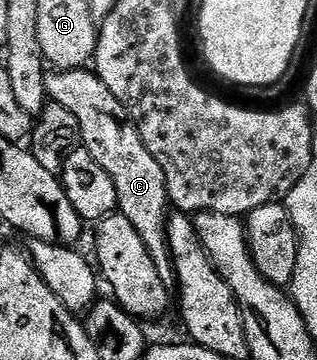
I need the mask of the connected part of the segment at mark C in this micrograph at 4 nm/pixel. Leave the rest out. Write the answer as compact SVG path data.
M80 69L78 71L56 71L52 70L47 76L47 98L57 105L65 105L73 117L77 117L79 122L79 137L82 146L113 177L113 189L117 189L117 211L118 214L129 217L133 229L141 236L141 241L145 241L145 249L149 249L149 257L153 257L153 265L157 265L157 273L161 273L161 281L171 285L175 283L175 266L171 264L171 250L167 244L167 216L169 214L169 200L167 198L167 182L165 173L161 165L157 165L157 157L145 149L145 141L141 141L139 130L135 127L135 122L131 120L131 114L109 93L109 88L105 86L105 81L101 81L99 76L91 69Z

